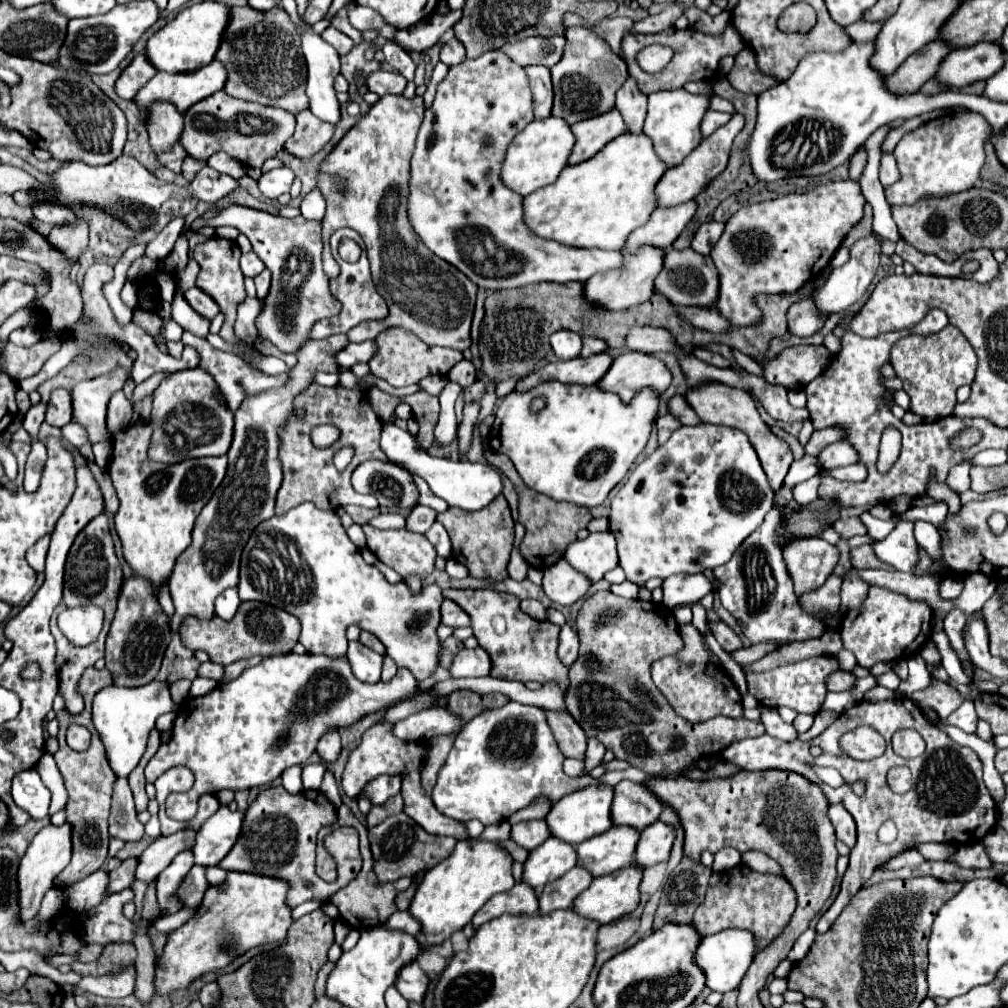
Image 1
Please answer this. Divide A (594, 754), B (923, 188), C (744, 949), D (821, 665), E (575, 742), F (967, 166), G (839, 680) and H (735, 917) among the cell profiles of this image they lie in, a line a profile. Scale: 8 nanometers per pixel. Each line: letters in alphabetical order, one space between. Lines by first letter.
A
B F
C
D
E
G
H

